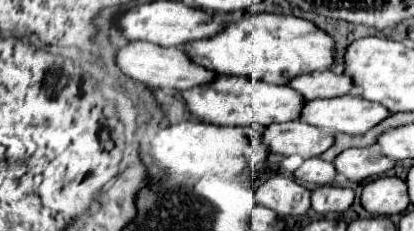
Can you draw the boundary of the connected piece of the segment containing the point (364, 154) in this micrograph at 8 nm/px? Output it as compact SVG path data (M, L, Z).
M374 147L364 149L346 149L334 159L334 167L338 173L342 173L346 179L360 183L362 179L374 179L384 175L390 167L394 167L394 161L382 155Z

